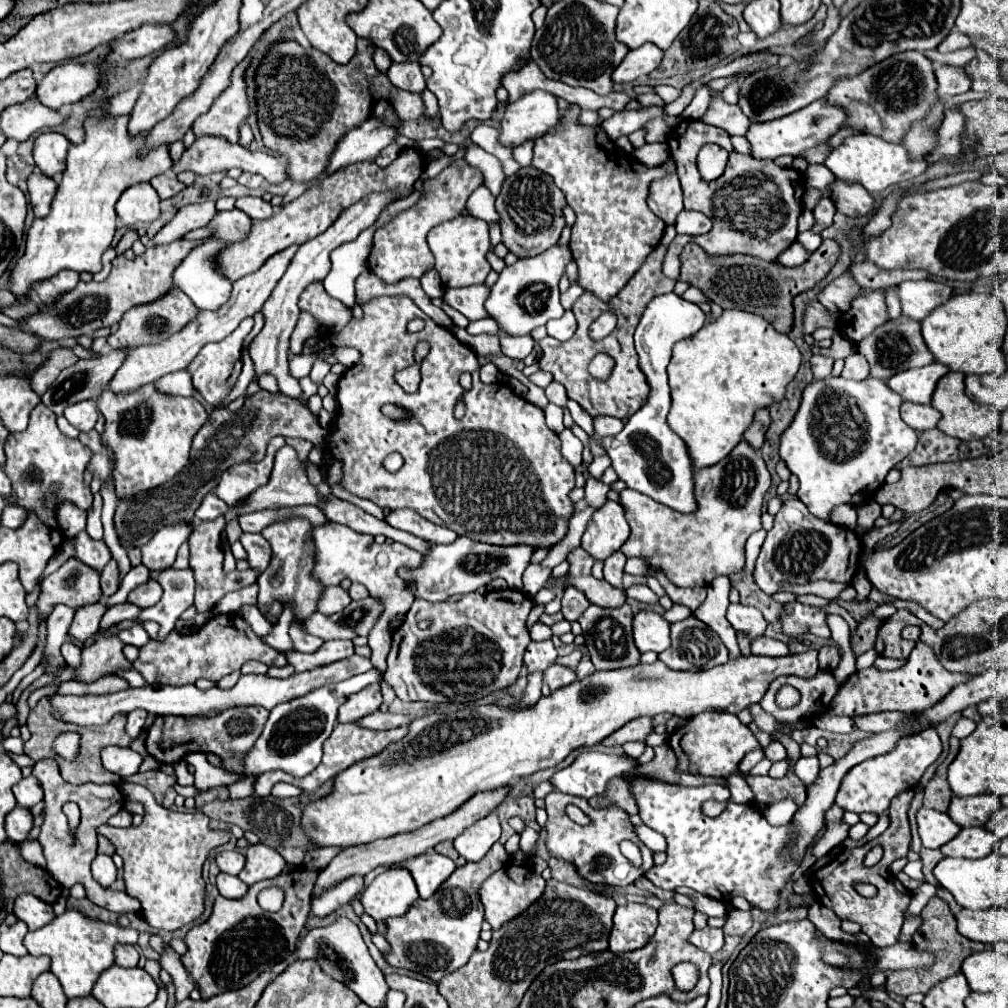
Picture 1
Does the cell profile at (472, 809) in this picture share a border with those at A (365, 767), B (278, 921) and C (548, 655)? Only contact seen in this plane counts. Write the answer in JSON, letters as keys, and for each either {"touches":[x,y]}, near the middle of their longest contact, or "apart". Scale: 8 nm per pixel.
{"A":{"touches":[430,821]},"B":{"touches":[315,882]},"C":"apart"}

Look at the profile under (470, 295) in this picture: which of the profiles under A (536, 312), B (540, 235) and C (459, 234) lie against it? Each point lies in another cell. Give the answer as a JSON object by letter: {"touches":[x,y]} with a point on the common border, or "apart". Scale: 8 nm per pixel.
{"A":{"touches":[485,302]},"B":"apart","C":{"touches":[464,286]}}

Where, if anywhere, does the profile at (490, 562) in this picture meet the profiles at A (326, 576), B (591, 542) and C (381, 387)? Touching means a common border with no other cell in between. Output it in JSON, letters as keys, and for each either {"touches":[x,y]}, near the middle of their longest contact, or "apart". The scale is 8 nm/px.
{"A":{"touches":[403,580]},"B":"apart","C":{"touches":[496,544]}}

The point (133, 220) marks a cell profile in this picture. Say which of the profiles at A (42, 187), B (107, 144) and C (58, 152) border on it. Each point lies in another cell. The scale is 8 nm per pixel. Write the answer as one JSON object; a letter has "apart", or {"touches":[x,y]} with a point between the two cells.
{"A":"apart","B":{"touches":[121,194]},"C":"apart"}

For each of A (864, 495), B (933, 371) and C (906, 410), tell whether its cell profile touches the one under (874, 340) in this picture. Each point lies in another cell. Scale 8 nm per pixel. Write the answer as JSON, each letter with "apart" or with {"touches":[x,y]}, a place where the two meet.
{"A":{"touches":[878,378]},"B":{"touches":[909,369]},"C":"apart"}

